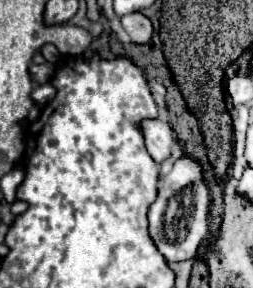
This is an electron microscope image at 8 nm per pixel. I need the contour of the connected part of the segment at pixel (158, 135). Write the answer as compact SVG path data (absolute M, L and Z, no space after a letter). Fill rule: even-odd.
M157 118L157 120L145 120L141 124L141 130L143 130L143 136L145 136L147 152L153 156L153 160L157 164L167 160L171 156L171 144L173 144L169 126L163 120Z

